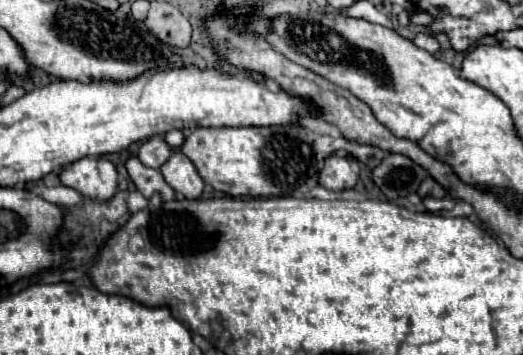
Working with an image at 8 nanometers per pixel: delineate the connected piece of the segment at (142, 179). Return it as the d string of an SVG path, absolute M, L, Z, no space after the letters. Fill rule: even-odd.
M136 156L128 158L126 170L128 170L132 182L136 184L138 192L142 192L146 200L150 200L152 194L156 194L156 192L164 200L172 200L174 198L174 190L166 184L166 180L162 178L162 174L158 170L154 170L154 168L146 168Z

